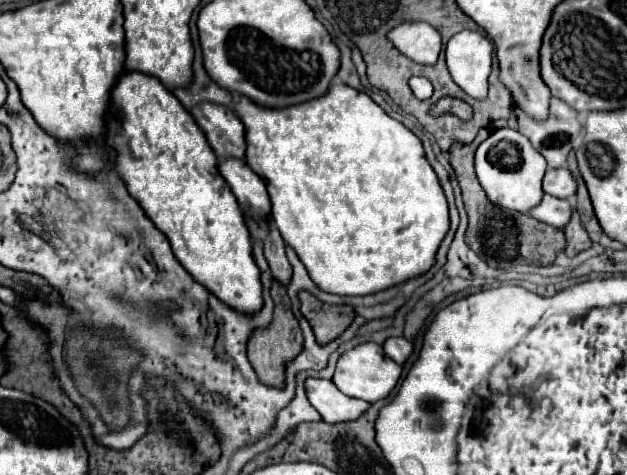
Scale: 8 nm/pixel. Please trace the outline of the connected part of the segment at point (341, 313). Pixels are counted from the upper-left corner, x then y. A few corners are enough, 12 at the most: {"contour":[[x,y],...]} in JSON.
{"contour":[[306,291],[300,293],[302,315],[316,341],[326,345],[350,327],[350,305],[332,307]]}

